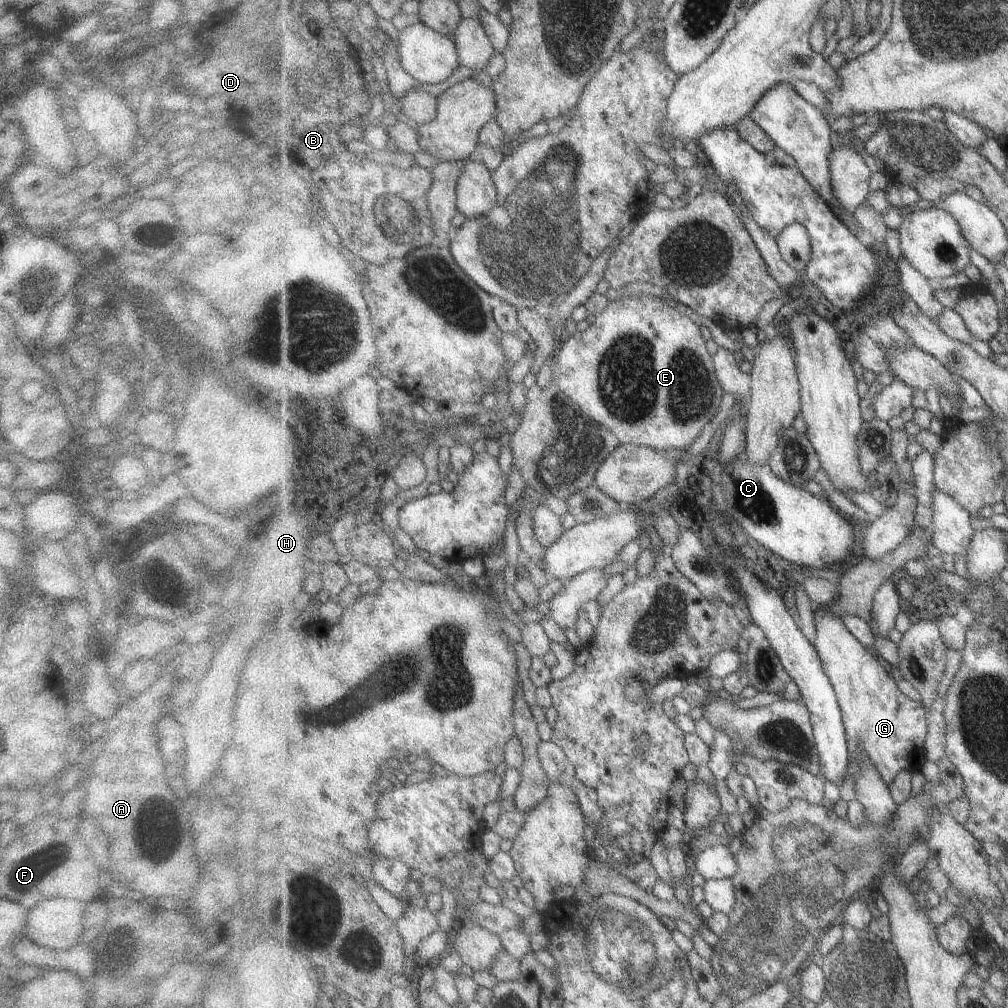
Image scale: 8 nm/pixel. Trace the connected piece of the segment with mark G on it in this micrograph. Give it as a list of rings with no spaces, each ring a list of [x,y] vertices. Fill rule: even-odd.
[[[819,607],[814,613],[814,620],[816,626],[814,645],[840,700],[851,756],[856,756],[861,751],[867,753],[888,785],[902,770],[920,772],[921,766],[927,759],[924,747],[925,739],[928,736],[927,708],[920,702],[911,700],[909,696],[899,690],[895,678],[877,660],[877,653],[857,640],[857,637],[844,623],[843,616],[840,617],[825,607]]]

